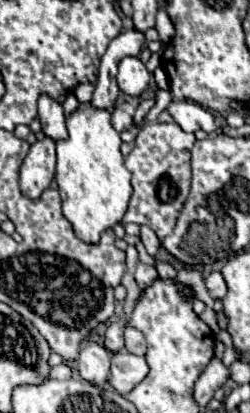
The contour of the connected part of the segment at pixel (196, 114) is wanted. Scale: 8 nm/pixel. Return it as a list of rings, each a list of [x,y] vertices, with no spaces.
[[[173,100],[167,110],[185,132],[197,132],[197,130],[205,130],[207,134],[215,132],[215,120],[213,120],[211,112],[207,112],[197,102]]]

